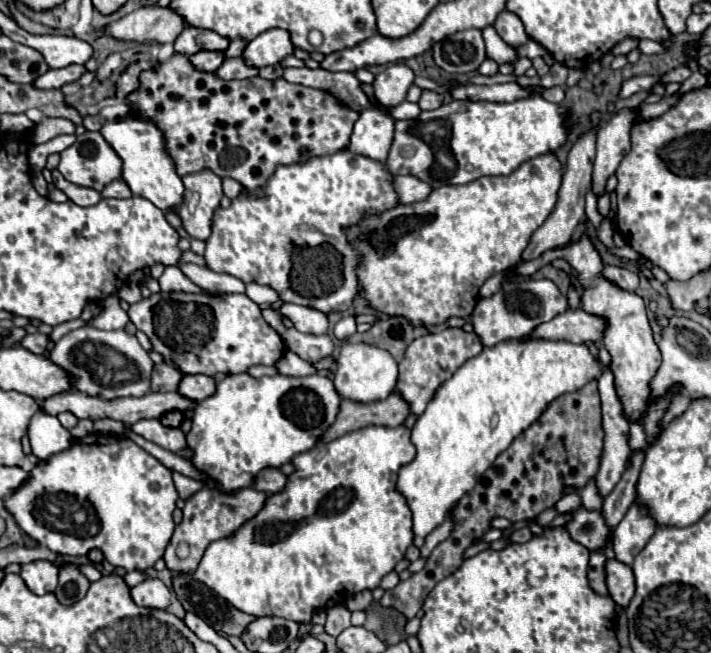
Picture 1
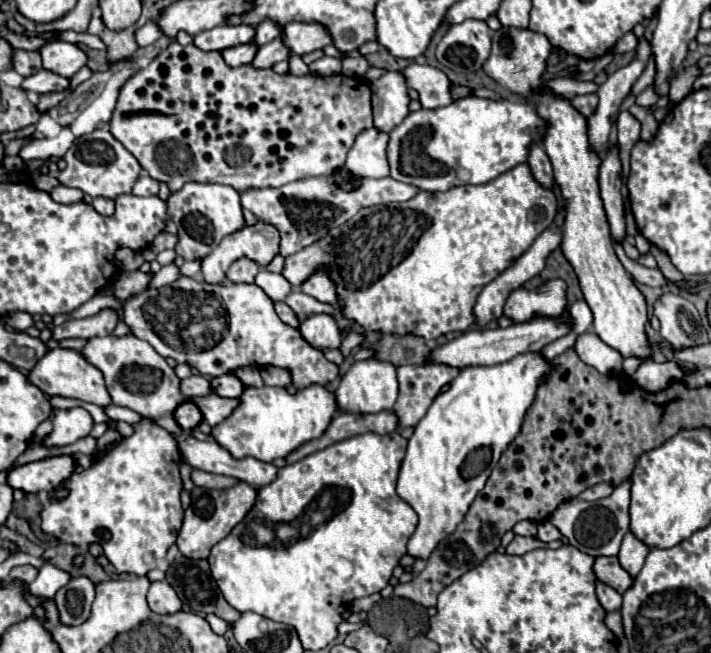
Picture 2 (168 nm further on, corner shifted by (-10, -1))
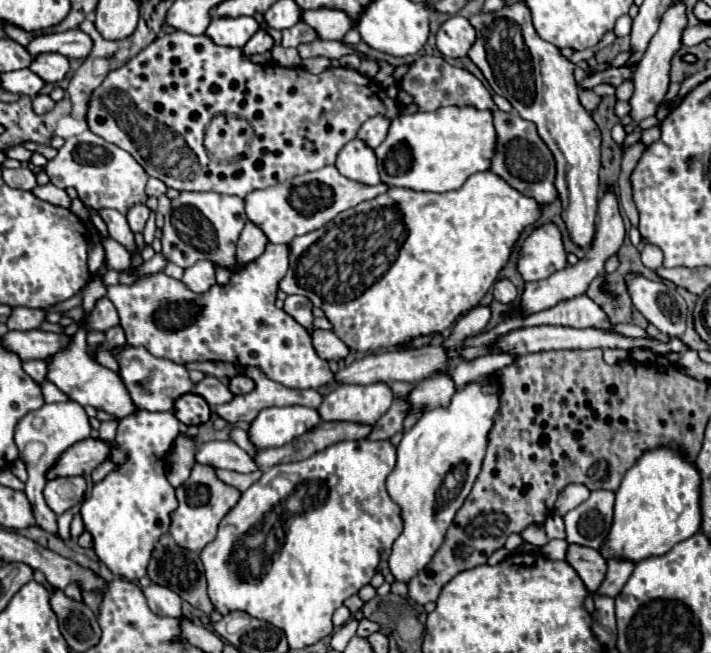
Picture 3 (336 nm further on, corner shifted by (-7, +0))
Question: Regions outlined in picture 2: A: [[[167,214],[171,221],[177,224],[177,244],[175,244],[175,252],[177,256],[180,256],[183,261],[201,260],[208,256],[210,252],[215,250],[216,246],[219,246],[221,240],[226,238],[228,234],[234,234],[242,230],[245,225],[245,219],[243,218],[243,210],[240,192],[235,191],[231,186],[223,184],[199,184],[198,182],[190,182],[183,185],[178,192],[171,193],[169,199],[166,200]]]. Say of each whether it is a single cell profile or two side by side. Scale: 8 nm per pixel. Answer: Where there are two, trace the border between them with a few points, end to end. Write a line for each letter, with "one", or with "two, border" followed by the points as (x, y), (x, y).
A: one

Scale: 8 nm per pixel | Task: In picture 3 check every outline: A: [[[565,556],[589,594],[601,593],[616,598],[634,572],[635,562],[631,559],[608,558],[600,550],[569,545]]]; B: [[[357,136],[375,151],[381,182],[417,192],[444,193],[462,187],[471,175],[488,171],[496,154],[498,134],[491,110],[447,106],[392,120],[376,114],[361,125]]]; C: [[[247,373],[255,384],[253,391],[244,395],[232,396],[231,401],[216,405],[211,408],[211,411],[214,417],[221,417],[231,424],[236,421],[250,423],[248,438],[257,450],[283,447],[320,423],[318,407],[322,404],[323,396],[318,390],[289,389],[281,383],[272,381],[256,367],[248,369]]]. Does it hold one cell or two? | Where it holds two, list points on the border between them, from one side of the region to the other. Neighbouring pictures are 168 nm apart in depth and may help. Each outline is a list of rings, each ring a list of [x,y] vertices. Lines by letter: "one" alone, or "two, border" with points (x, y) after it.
A: two, border (607, 559), (605, 576), (597, 591)
B: two, border (393, 120), (385, 137), (373, 149)
C: two, border (317, 410), (313, 406), (303, 404), (266, 406), (250, 423)

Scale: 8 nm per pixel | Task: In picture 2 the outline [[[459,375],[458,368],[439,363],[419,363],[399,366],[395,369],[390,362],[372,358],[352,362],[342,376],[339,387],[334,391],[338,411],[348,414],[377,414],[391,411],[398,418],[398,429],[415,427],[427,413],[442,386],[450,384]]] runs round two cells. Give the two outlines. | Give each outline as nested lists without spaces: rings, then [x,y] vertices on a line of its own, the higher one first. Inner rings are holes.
[[[372,358],[352,362],[349,370],[342,376],[339,387],[334,391],[338,411],[348,414],[377,414],[390,411],[398,398],[398,380],[395,366]]]
[[[419,363],[396,368],[398,398],[391,408],[398,418],[398,429],[415,427],[427,413],[442,386],[459,375],[458,368],[439,363]]]

